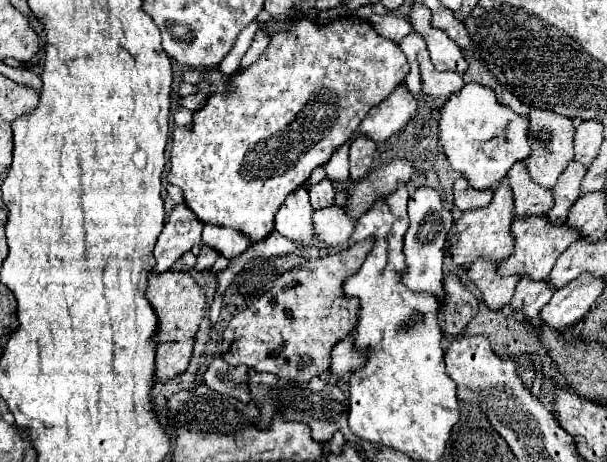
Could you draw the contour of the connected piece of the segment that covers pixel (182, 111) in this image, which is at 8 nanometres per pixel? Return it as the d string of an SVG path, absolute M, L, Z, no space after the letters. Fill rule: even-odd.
M179 106L179 110L175 112L175 126L181 126L181 128L189 128L193 122L193 112L189 112L187 108Z

